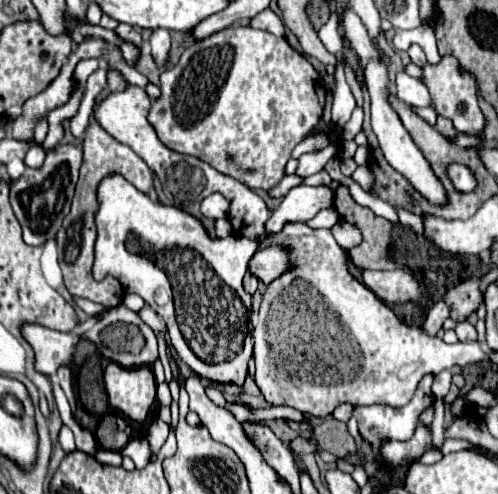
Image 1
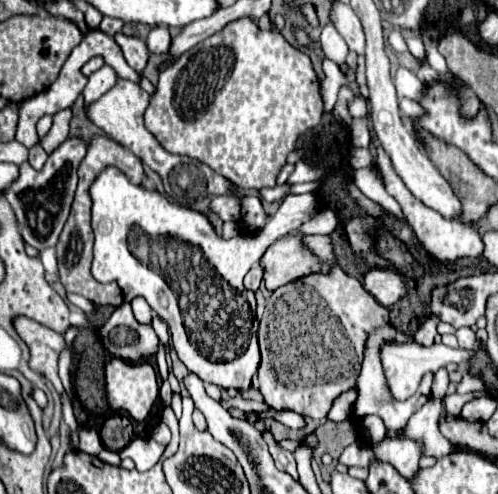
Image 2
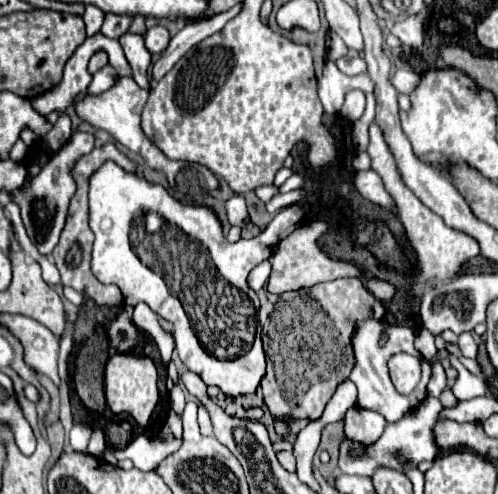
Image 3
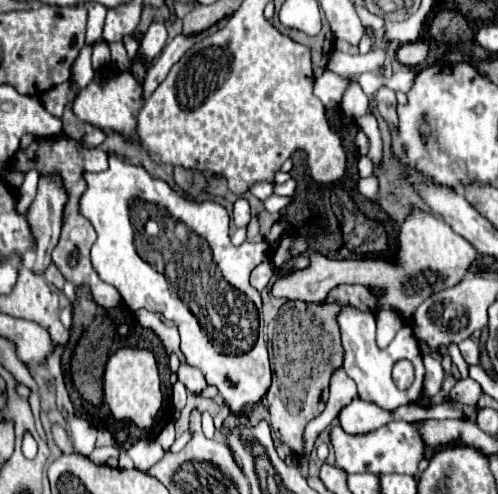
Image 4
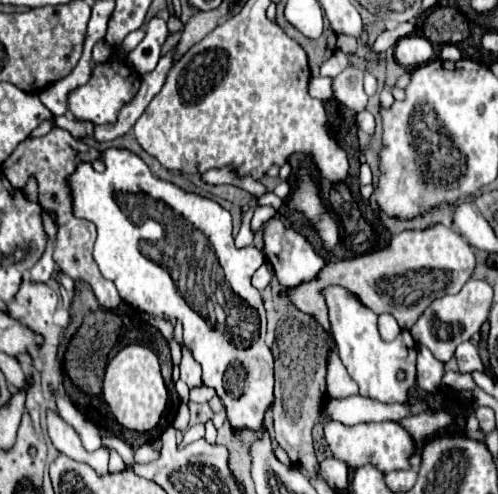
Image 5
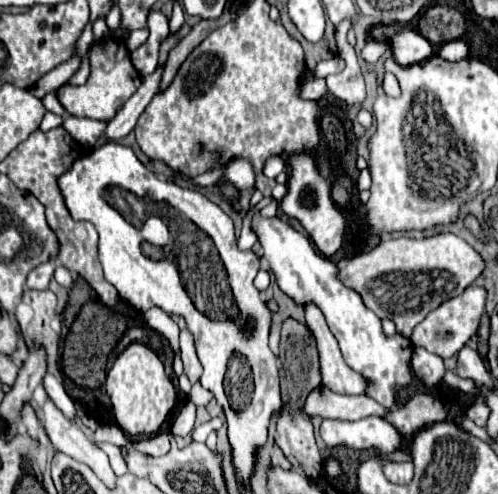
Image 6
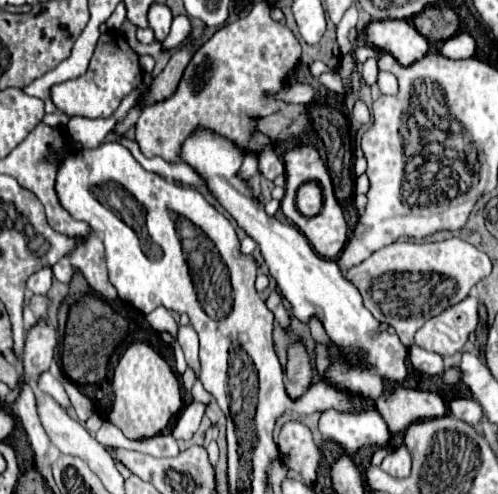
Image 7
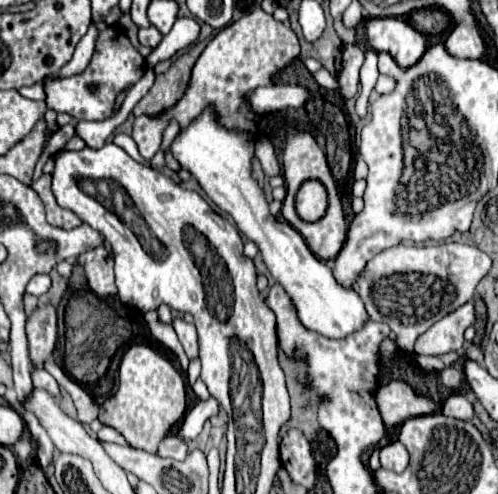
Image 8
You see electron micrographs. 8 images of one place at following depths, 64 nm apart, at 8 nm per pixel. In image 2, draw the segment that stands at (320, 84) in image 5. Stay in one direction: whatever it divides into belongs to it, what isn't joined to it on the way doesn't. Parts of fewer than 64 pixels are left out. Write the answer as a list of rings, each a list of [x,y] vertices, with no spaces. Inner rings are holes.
[[[324,60],[324,74],[326,78],[322,80],[322,100],[324,100],[324,110],[332,112],[336,104],[336,96],[342,84],[346,82],[346,76],[340,72],[340,68],[332,60]]]

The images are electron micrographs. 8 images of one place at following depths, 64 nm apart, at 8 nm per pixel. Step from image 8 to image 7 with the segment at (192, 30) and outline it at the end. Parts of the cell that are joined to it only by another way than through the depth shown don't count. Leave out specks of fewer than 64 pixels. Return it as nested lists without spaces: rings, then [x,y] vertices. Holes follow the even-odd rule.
[[[174,16],[170,34],[168,34],[168,38],[162,42],[164,48],[170,50],[170,48],[183,45],[187,38],[190,37],[190,30],[192,30],[192,26],[190,26],[190,22],[188,22],[186,16]]]

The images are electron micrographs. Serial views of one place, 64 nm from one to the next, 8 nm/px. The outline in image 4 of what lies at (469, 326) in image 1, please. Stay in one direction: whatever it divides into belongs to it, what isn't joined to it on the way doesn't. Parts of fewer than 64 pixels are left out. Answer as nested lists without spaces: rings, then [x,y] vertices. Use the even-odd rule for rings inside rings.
[[[472,338],[460,342],[460,352],[468,364],[478,364],[478,344]]]

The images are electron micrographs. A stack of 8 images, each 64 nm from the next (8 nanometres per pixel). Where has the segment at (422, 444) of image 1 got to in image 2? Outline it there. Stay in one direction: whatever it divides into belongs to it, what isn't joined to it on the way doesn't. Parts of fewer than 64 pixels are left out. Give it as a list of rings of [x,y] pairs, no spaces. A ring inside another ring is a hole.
[[[384,438],[374,446],[376,460],[392,464],[404,478],[414,478],[418,460],[422,456],[422,444],[408,438]]]

